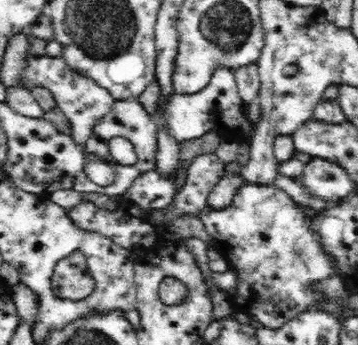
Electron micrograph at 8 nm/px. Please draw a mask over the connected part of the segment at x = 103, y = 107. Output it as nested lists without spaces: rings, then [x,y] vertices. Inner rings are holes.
[[[49,55],[28,56],[28,68],[24,70],[27,79],[25,88],[41,86],[48,88],[52,93],[57,107],[63,111],[65,117],[71,122],[73,133],[70,135],[72,140],[79,144],[85,145],[96,133],[96,128],[105,120],[105,116],[113,110],[116,101],[112,98],[112,94],[95,81],[89,80],[87,77],[81,76],[79,73],[73,72],[62,56],[50,57]]]

